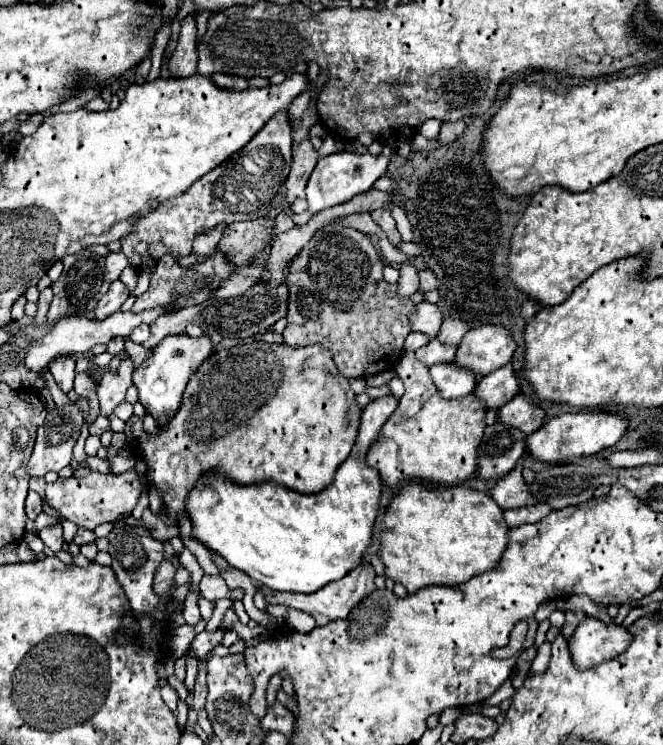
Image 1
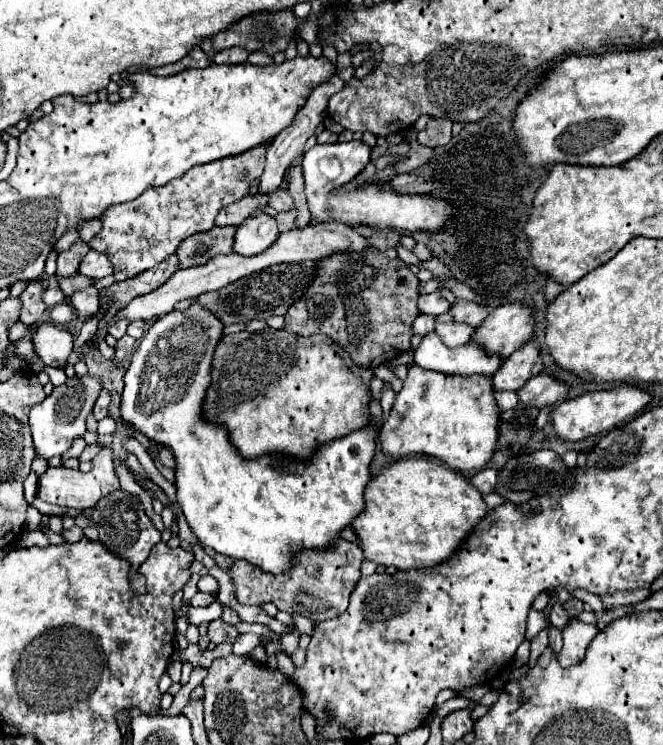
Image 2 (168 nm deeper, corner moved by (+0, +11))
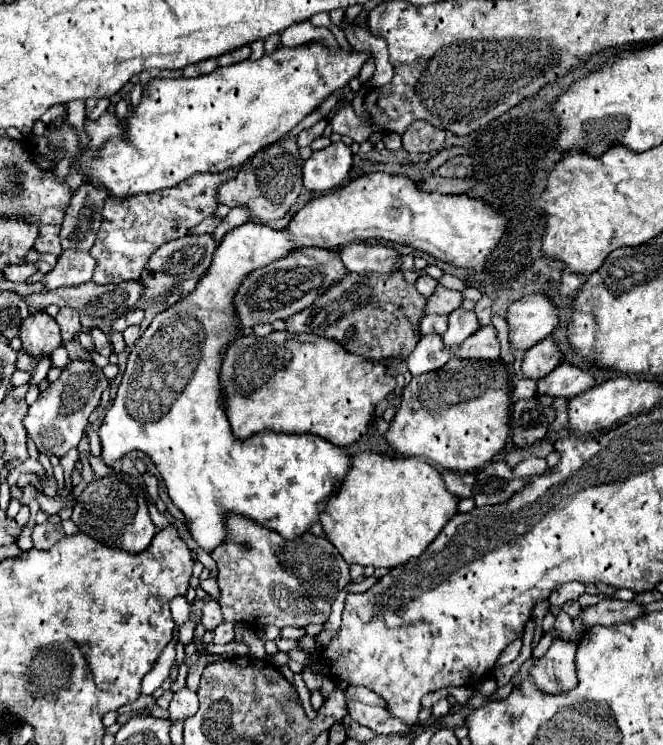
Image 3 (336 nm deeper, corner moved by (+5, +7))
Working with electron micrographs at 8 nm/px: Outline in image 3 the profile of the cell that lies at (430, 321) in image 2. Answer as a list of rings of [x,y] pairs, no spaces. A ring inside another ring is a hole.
[[[430,314],[422,320],[422,334],[444,334],[448,330],[448,316]]]

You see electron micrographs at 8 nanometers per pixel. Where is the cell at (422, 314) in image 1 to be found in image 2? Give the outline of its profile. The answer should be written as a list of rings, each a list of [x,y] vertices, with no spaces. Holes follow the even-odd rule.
[[[423,294],[419,296],[419,312],[439,316],[449,310],[449,302],[443,300],[439,294]]]

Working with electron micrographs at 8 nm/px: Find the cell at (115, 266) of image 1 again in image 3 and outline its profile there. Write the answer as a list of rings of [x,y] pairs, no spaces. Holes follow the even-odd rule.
[[[76,248],[64,250],[58,256],[56,266],[48,274],[44,274],[42,286],[44,290],[54,290],[58,286],[84,284],[92,280],[94,266],[96,266],[96,260],[90,256],[90,252],[76,250]]]

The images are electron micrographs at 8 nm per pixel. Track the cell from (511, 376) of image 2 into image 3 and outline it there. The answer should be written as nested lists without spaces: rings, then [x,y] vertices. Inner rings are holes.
[[[552,336],[544,338],[542,342],[534,344],[522,362],[522,374],[526,378],[534,378],[540,380],[544,378],[548,372],[552,372],[558,364],[562,362],[562,352],[558,350],[556,342]]]

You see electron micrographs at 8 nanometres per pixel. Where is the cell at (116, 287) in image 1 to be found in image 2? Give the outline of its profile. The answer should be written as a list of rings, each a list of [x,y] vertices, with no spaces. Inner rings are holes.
[[[89,286],[85,290],[75,292],[75,296],[71,296],[71,304],[77,310],[79,318],[89,318],[95,316],[99,312],[99,288]]]

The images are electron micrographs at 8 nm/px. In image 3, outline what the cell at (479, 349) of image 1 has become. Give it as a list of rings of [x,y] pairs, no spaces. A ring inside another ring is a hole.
[[[532,294],[524,296],[524,300],[518,300],[516,304],[510,304],[506,322],[510,328],[512,346],[528,350],[552,334],[558,326],[558,312],[548,296]]]

